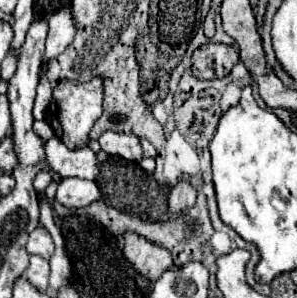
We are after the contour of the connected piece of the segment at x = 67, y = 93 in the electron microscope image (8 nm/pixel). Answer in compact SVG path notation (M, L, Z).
M93 77L87 83L77 83L69 79L61 79L57 87L53 89L53 97L45 109L45 121L53 127L55 135L69 147L69 149L79 149L87 145L89 141L89 131L93 123L99 119L103 107L103 79Z

